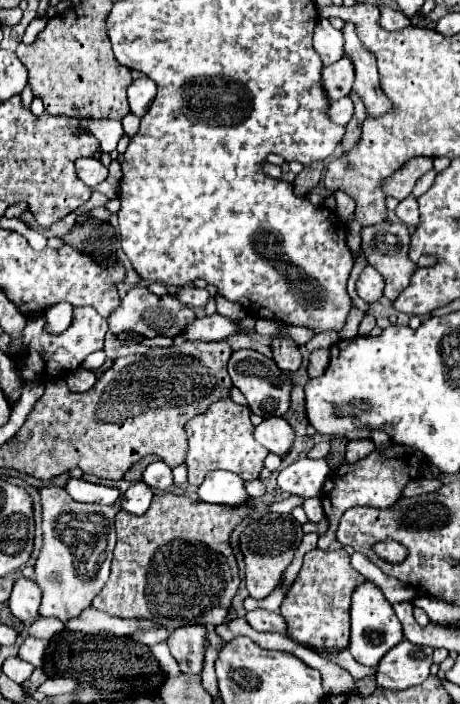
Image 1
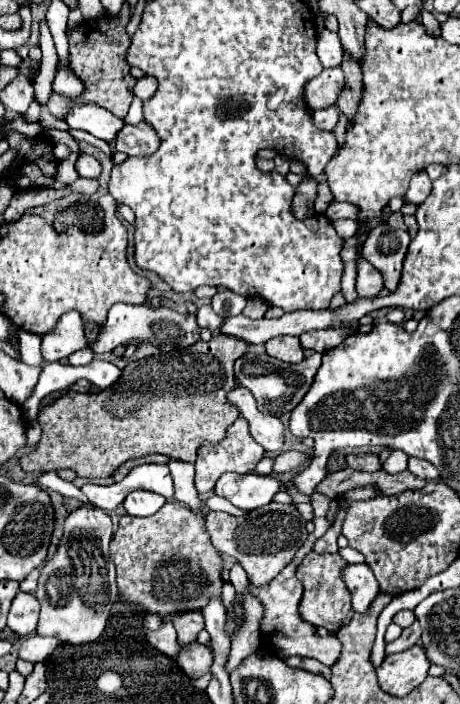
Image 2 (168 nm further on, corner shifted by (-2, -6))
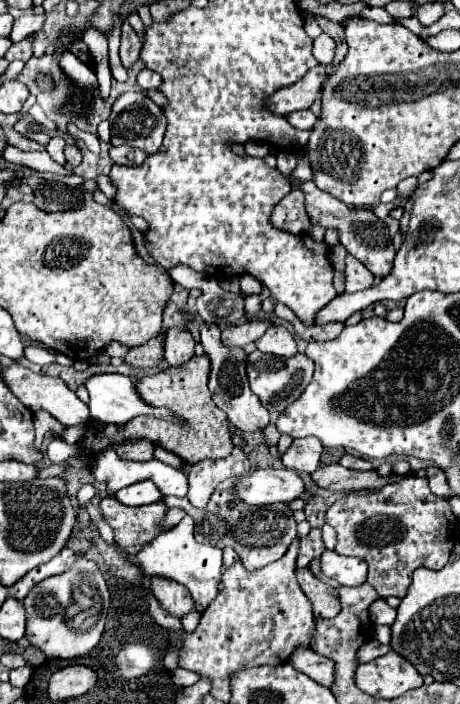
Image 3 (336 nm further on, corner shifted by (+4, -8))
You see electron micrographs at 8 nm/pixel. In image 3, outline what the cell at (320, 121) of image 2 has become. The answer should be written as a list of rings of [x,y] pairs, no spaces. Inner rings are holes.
[[[298,110],[298,112],[292,112],[288,114],[288,120],[294,128],[300,128],[300,130],[312,130],[318,116],[312,112],[312,110]]]

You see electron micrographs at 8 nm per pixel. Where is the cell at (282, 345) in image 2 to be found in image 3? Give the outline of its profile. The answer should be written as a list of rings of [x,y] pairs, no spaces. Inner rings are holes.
[[[270,326],[262,338],[256,340],[256,348],[260,352],[268,352],[282,358],[296,356],[296,342],[290,330],[284,326]]]

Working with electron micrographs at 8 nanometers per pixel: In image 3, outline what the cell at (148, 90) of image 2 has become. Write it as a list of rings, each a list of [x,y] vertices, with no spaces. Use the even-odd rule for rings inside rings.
[[[146,68],[138,74],[138,84],[142,88],[142,92],[148,92],[152,88],[158,88],[158,84],[162,82],[162,78],[156,72],[148,72]]]

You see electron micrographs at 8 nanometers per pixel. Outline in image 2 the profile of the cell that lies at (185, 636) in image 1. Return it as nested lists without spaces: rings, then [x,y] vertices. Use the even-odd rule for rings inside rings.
[[[200,610],[176,612],[176,614],[172,614],[172,624],[178,632],[178,642],[182,646],[186,646],[186,644],[194,642],[196,634],[204,628],[204,616]]]

